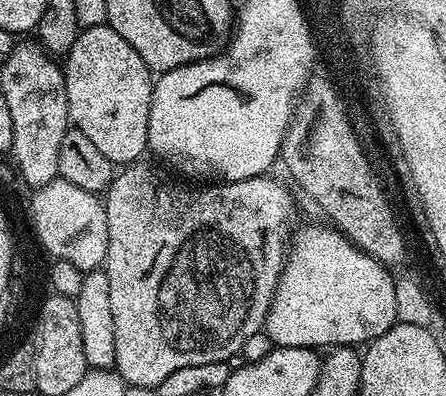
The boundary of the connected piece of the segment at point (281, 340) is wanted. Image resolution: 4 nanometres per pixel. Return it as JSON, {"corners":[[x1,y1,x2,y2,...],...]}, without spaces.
{"corners":[[308,223,305,229,295,234,290,242,290,248,286,254,284,262,284,270,280,276,280,281,276,285,276,291,272,294,272,306,268,312,268,318,264,321,263,332,268,333,268,337,272,340,273,346,279,347,302,347,303,349,316,349,320,345,328,345,327,347,364,347,369,341,378,339,378,335,382,335,386,331,390,331,392,326,397,324,398,318,395,305,395,289,396,281,387,268,373,259,363,250,356,248,337,228,329,227,324,223]]}

